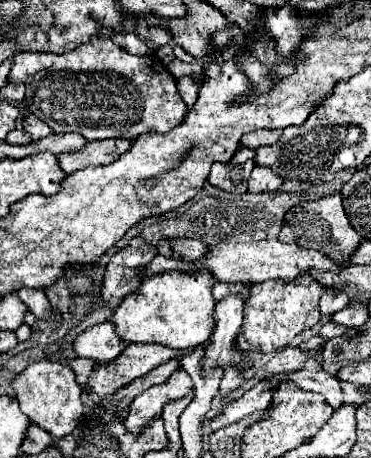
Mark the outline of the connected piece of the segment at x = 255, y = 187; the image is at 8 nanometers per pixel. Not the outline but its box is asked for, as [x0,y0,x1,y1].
[248,166,282,194]

